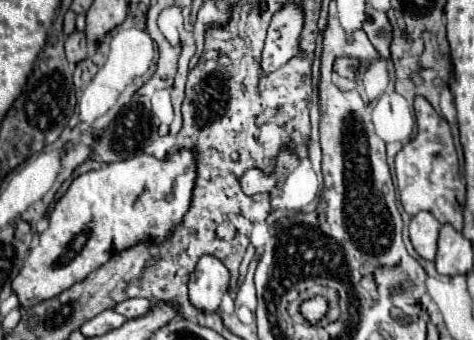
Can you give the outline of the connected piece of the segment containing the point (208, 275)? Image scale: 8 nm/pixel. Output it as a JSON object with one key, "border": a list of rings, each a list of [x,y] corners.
{"border":[[[201,256],[189,278],[189,298],[199,310],[217,310],[229,288],[227,266],[217,256]]]}

